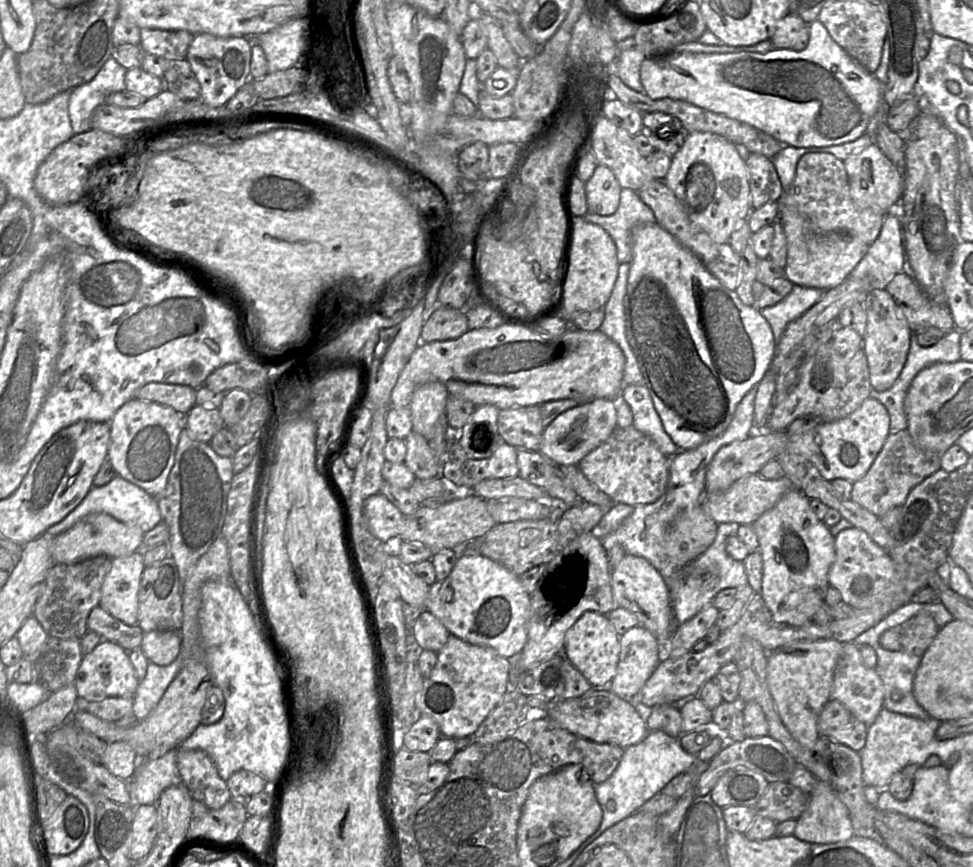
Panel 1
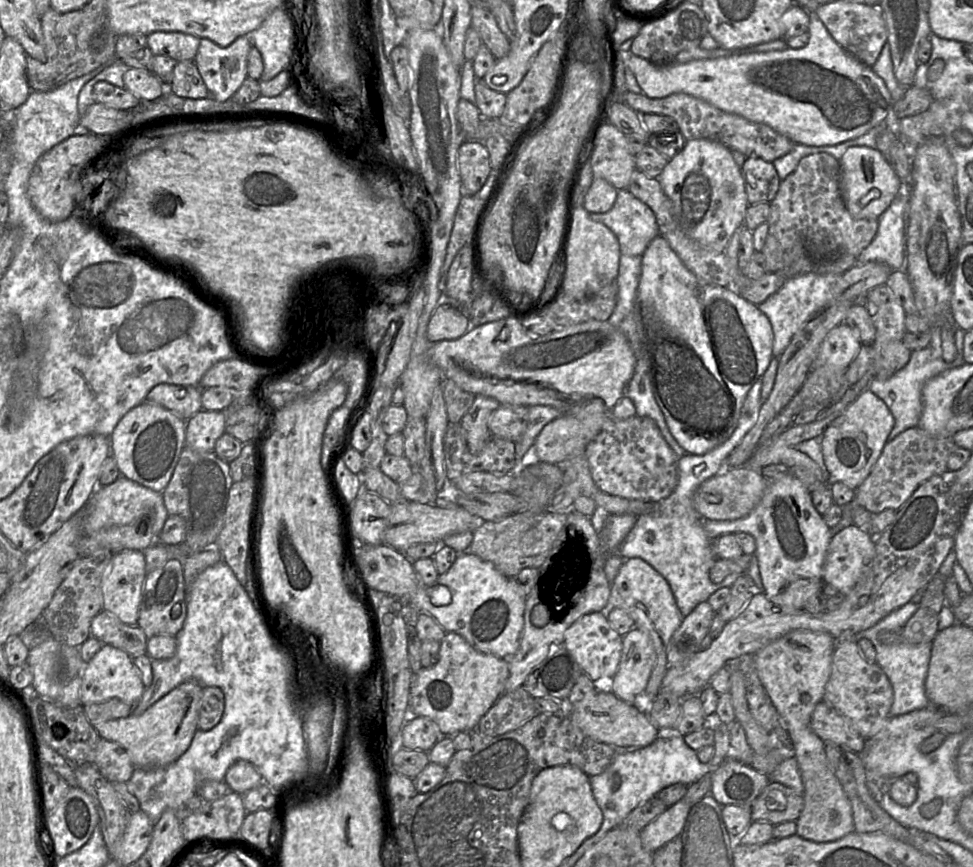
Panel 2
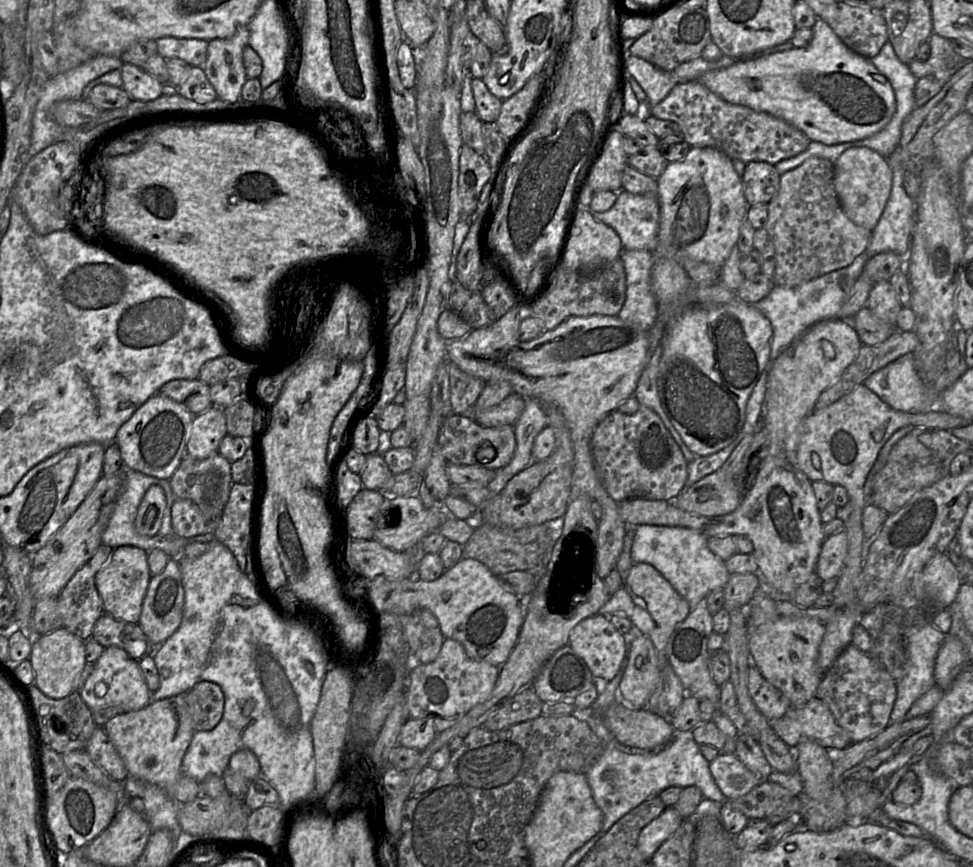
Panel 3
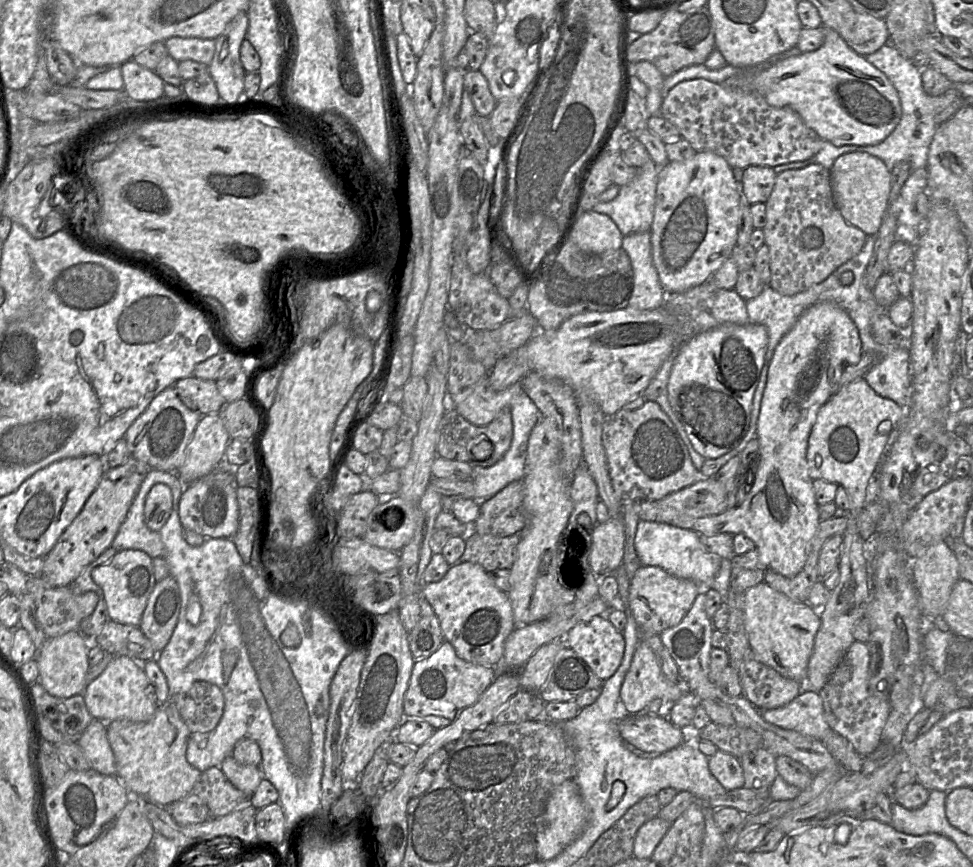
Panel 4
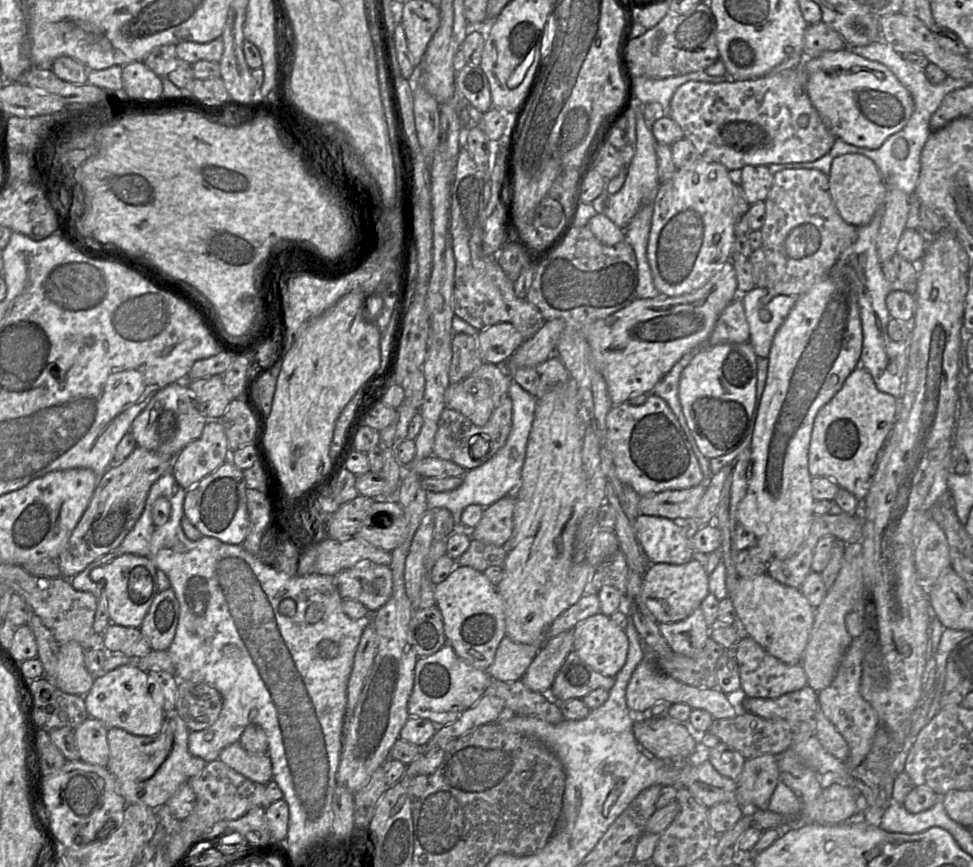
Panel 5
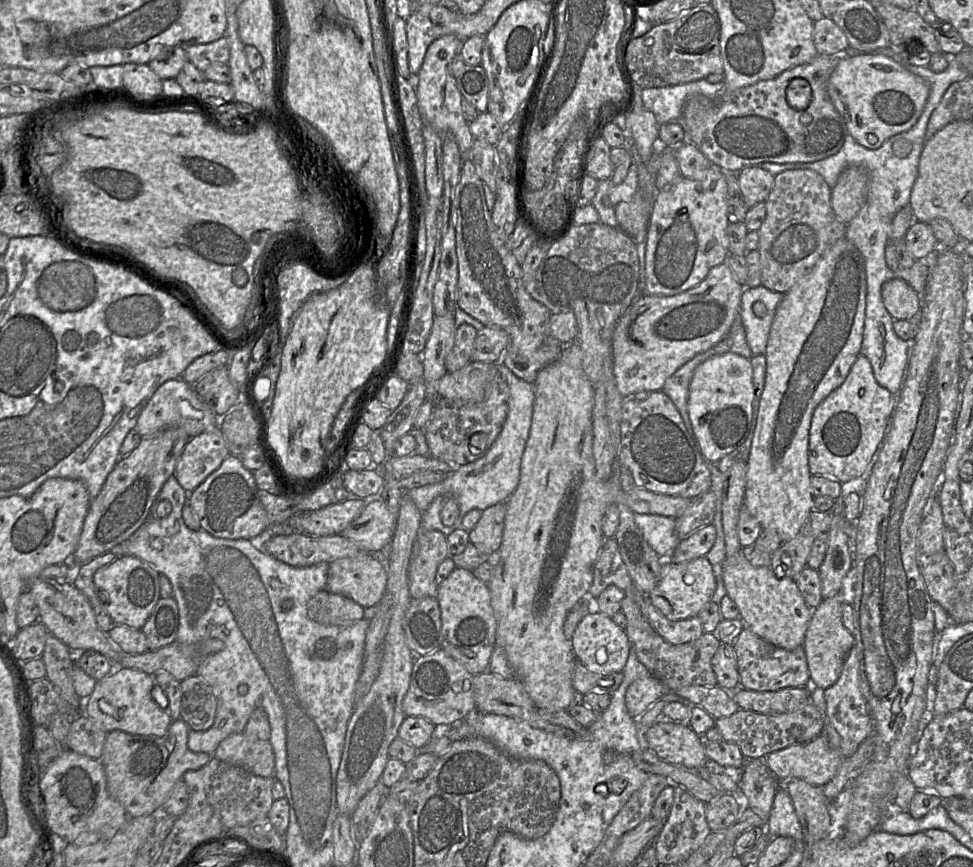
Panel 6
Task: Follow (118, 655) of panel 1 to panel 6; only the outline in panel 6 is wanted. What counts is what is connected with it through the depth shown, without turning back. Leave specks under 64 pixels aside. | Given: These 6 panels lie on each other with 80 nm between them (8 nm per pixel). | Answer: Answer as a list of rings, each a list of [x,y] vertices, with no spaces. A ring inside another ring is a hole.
[[[115,667],[107,676],[97,681],[91,695],[83,701],[82,713],[106,733],[120,730],[131,735],[163,736],[172,719],[153,698],[156,685],[152,675],[143,671]]]

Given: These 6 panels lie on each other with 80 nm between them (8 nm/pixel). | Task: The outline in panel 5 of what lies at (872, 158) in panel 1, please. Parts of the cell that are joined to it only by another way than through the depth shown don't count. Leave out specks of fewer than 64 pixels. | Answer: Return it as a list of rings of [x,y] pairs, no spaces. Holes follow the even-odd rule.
[[[844,154],[835,158],[829,174],[829,190],[833,204],[843,220],[856,227],[867,225],[878,208],[885,203],[888,192],[875,163],[868,157],[857,154]]]

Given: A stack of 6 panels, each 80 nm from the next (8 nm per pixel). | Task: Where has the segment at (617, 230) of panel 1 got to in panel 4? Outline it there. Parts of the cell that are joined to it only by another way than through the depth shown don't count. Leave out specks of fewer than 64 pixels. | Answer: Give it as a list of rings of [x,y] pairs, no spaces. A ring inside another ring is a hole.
[[[651,159],[637,168],[634,179],[621,186],[612,201],[598,201],[592,210],[609,216],[623,236],[650,232],[654,218],[658,171]]]

